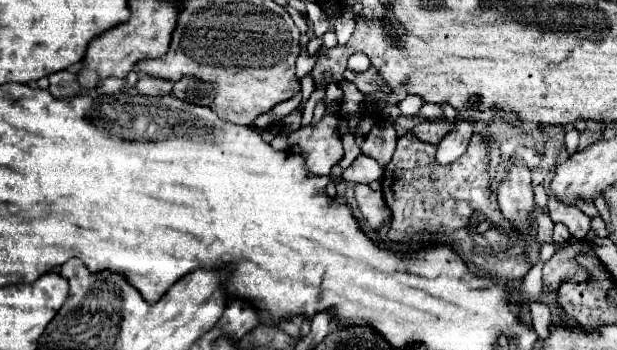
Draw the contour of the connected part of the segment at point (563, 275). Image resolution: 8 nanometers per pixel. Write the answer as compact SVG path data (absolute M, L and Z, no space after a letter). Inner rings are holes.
M572 241L566 243L560 251L554 253L552 259L548 259L544 263L544 287L548 293L556 295L556 289L560 283L564 281L584 281L582 277L592 277L588 273L588 269L584 269L578 263L578 255L586 255L586 257L596 257L594 247L588 241Z

